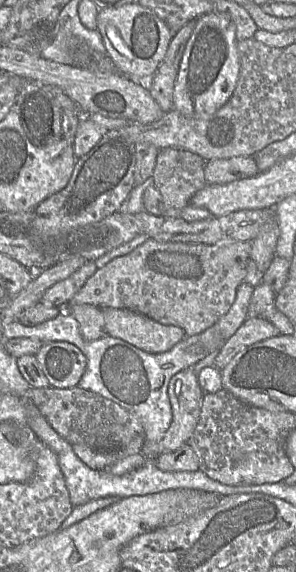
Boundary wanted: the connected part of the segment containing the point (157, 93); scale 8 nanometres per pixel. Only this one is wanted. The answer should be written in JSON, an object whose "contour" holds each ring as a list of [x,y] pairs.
{"contour":[[[195,21],[186,23],[172,38],[165,58],[150,78],[149,92],[164,113],[173,108],[174,85],[186,44],[193,32]]]}

